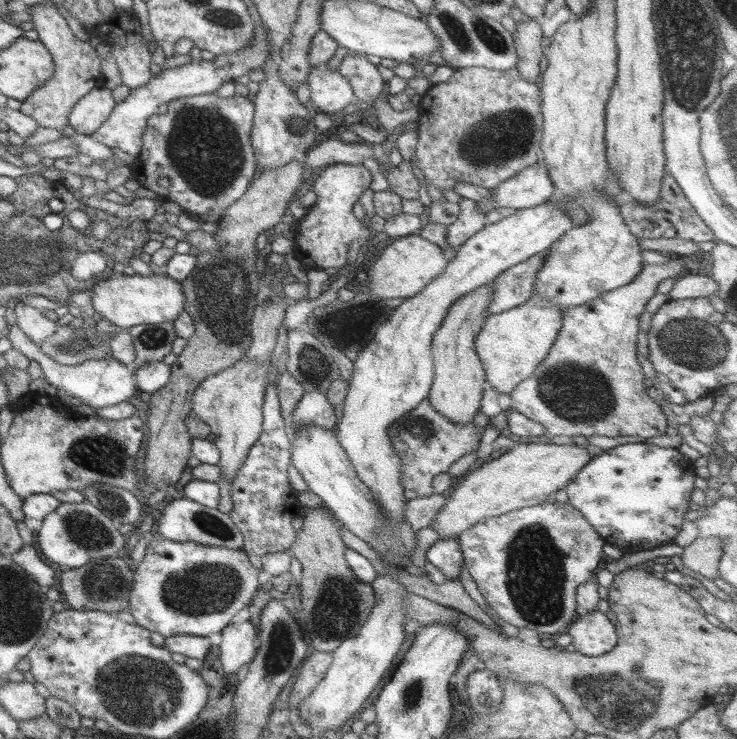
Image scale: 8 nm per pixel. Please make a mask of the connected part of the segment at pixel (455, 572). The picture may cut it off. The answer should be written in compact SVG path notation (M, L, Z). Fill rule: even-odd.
M458 537L456 539L438 540L426 552L427 565L442 572L445 580L460 580L463 555L459 548Z

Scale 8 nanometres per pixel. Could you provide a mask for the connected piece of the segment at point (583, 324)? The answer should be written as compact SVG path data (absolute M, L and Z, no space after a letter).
M674 256L664 264L648 264L630 283L615 288L598 299L590 300L578 307L562 311L562 327L554 339L546 358L538 364L532 375L523 380L512 392L510 398L514 410L542 424L547 437L574 436L640 436L650 438L666 432L668 420L660 404L656 404L644 386L644 373L638 362L638 322L645 311L648 301L657 294L658 284L662 280L672 280L688 274L689 270L682 256Z

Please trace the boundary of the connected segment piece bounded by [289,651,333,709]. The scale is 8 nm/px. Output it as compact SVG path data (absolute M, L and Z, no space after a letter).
M314 651L311 656L307 656L299 667L298 676L292 684L293 689L289 695L290 709L296 708L300 701L306 699L314 687L318 686L326 670L333 660L332 653Z

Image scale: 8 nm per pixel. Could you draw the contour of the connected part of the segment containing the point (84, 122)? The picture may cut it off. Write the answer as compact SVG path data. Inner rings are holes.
M103 87L92 88L70 110L69 124L78 134L91 135L100 128L116 106L110 90Z

